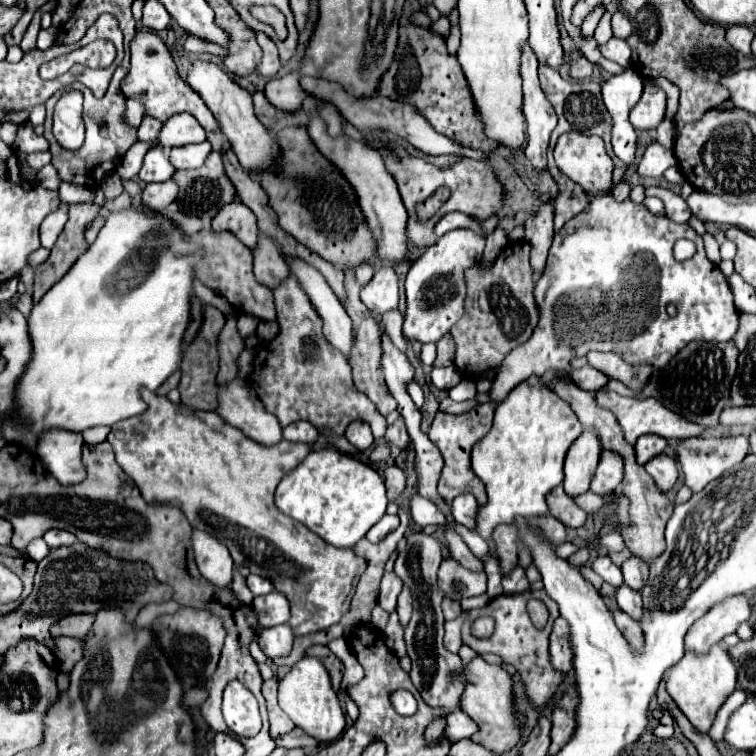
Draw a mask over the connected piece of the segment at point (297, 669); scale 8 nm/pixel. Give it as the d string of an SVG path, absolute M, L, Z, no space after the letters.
M316 658L298 660L292 666L292 670L280 680L278 704L296 726L300 726L308 736L316 738L320 744L334 742L346 726L342 706L330 684L330 676L328 676L326 668L322 666L322 662Z

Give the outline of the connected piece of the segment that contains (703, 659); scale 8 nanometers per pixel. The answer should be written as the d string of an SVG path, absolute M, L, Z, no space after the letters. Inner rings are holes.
M720 644L712 646L710 652L706 654L686 652L684 658L668 670L666 678L668 694L672 696L676 706L686 714L686 718L694 724L694 728L700 732L710 730L718 708L724 704L724 700L730 696L734 688L736 688L736 668L728 656L728 650L724 650Z

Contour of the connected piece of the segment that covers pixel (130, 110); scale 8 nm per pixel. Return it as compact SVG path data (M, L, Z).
M128 100L126 102L126 120L130 126L138 128L144 116L144 104L140 104L138 100Z

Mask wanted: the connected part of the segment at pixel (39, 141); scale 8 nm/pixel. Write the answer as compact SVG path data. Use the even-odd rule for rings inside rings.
M26 122L20 126L16 142L14 142L14 150L16 152L42 152L48 148L48 142L44 136L36 136L36 132L32 130L32 124Z

